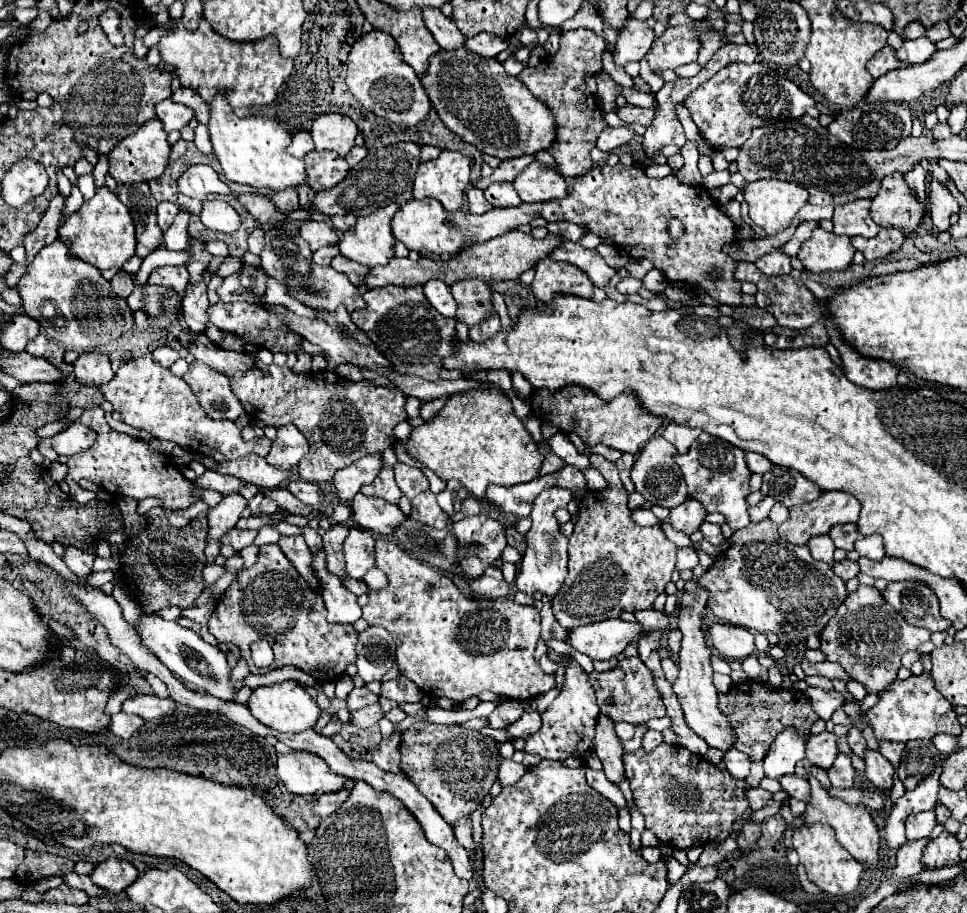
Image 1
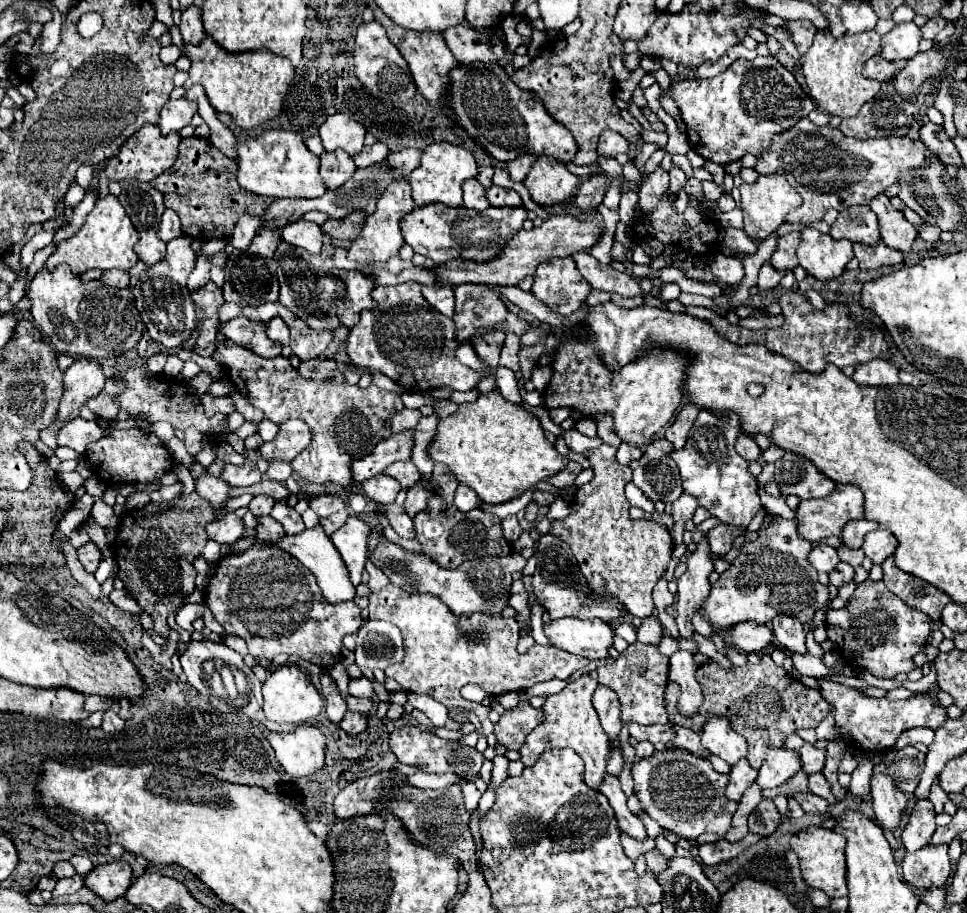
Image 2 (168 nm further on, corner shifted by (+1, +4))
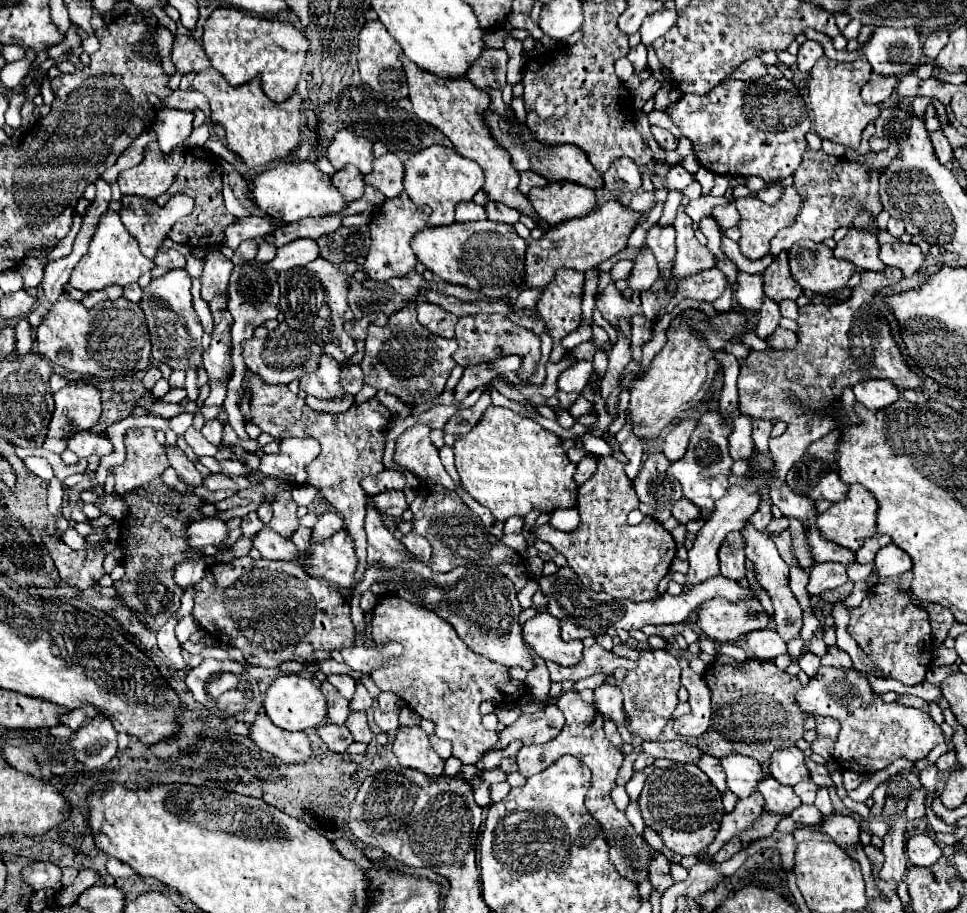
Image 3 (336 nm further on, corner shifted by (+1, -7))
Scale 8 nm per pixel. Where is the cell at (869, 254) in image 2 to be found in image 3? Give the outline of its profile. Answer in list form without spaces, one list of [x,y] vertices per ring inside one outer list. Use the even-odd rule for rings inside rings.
[[[886,268],[882,272],[860,272],[860,276],[860,284],[852,288],[852,294],[846,302],[830,306],[806,304],[798,308],[800,316],[796,320],[796,348],[766,348],[762,352],[750,350],[746,358],[738,360],[740,412],[752,420],[776,418],[788,426],[780,438],[774,438],[770,442],[770,454],[774,460],[774,470],[770,476],[772,488],[782,488],[786,472],[806,452],[806,448],[836,428],[836,420],[832,416],[820,416],[820,412],[830,408],[830,404],[842,396],[842,388],[870,378],[888,378],[898,386],[898,390],[920,388],[920,378],[908,368],[906,360],[902,358],[896,342],[892,340],[888,322],[880,318],[876,310],[860,310],[860,306],[864,306],[878,288],[894,286],[902,278],[902,272],[898,268]],[[790,398],[800,400],[810,410],[818,410],[818,414],[806,416],[802,412],[796,412],[798,408],[786,406]]]

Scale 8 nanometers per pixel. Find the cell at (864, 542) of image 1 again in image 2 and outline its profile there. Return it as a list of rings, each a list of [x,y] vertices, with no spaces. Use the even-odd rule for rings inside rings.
[[[876,529],[866,535],[862,549],[864,549],[866,557],[872,559],[872,563],[882,565],[890,555],[894,555],[896,547],[898,547],[898,541],[892,533],[888,533],[884,529]]]

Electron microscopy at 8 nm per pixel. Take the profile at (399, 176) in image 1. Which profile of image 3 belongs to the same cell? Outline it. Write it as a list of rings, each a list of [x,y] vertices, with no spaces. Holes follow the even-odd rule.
[[[248,216],[238,218],[232,226],[226,228],[226,240],[224,244],[232,250],[238,248],[238,244],[246,238],[264,238],[268,234],[274,234],[276,224],[272,224],[272,216]]]

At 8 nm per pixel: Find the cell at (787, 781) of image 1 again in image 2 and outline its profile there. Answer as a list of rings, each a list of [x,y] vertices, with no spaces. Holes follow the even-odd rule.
[[[800,793],[800,795],[796,795],[796,801],[802,805],[802,809],[806,813],[826,813],[830,807],[830,803],[826,799],[816,797],[812,793]]]

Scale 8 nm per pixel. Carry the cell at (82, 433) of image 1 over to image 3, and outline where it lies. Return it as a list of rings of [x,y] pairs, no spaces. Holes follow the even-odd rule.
[[[88,430],[88,432],[76,432],[76,436],[72,436],[72,440],[68,440],[68,450],[76,452],[80,458],[88,458],[92,454],[106,456],[112,452],[112,444],[110,444],[110,440]]]

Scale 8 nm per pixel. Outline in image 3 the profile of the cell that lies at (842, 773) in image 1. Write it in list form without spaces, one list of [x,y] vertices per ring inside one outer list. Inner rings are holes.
[[[806,758],[806,766],[808,766],[808,770],[810,770],[810,778],[812,778],[814,784],[824,786],[824,788],[834,786],[834,782],[832,782],[832,778],[830,778],[830,772],[828,772],[826,764],[816,764],[816,762],[812,762],[810,758]]]

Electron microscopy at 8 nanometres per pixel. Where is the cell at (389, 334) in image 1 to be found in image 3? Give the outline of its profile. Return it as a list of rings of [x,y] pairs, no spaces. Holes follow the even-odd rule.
[[[408,304],[400,312],[394,312],[388,318],[386,326],[368,328],[368,338],[364,340],[364,358],[360,368],[364,372],[364,382],[374,386],[376,390],[386,390],[398,396],[404,404],[416,406],[426,400],[434,400],[446,386],[452,368],[456,366],[452,354],[456,352],[458,344],[456,338],[444,340],[424,328],[424,324],[416,318],[416,304]]]

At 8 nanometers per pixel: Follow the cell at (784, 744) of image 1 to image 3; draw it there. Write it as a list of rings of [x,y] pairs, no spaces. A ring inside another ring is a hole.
[[[764,778],[758,784],[758,790],[764,796],[764,808],[768,812],[790,814],[794,808],[800,806],[800,798],[792,792],[792,786],[782,786],[772,778]]]

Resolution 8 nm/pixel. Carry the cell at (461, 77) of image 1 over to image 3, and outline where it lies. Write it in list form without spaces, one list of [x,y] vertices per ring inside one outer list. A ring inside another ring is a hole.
[[[488,92],[490,96],[490,108],[484,112],[484,120],[492,132],[492,138],[500,144],[500,148],[504,148],[510,154],[512,166],[518,172],[524,170],[532,170],[540,176],[544,176],[548,182],[576,182],[588,188],[598,188],[602,186],[602,176],[592,168],[592,164],[588,162],[588,158],[584,156],[584,152],[580,148],[576,148],[576,144],[560,144],[560,146],[548,146],[548,144],[540,144],[536,140],[536,136],[532,136],[532,130],[520,122],[514,114],[514,110],[510,106],[504,104],[502,100],[502,92]]]

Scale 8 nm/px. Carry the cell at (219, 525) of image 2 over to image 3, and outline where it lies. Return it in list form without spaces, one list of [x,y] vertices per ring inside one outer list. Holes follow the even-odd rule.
[[[204,518],[200,522],[194,522],[188,526],[188,542],[194,548],[202,548],[202,546],[218,546],[228,538],[228,526],[224,520],[218,518]]]

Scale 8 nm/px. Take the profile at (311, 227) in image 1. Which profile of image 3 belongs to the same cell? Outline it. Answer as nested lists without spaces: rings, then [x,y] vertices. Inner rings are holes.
[[[298,238],[288,242],[286,246],[280,246],[276,252],[276,258],[272,262],[268,262],[270,268],[274,268],[276,272],[288,270],[288,268],[296,268],[296,266],[306,266],[308,262],[318,258],[318,244],[316,240],[310,238]]]

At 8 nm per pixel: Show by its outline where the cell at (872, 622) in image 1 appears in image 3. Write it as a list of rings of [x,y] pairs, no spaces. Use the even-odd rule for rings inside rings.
[[[898,578],[882,582],[882,590],[872,590],[858,608],[850,610],[848,634],[858,642],[862,652],[870,656],[884,678],[900,680],[906,686],[924,682],[932,662],[932,632],[928,614],[914,606],[910,596],[900,588]]]

